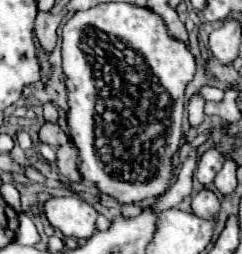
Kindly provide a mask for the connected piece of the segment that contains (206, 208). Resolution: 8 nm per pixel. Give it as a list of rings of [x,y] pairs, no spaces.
[[[208,189],[198,191],[198,193],[194,195],[194,199],[192,199],[192,213],[194,213],[196,217],[200,217],[200,219],[212,221],[212,219],[216,217],[218,209],[220,209],[218,197],[216,197],[212,191],[208,191]]]

